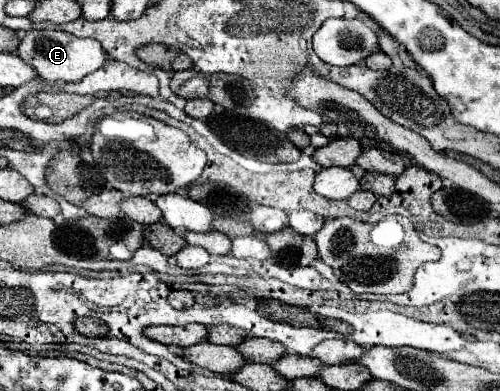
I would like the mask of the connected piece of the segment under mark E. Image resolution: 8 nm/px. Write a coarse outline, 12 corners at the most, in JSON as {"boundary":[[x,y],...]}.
{"boundary":[[29,30],[17,48],[49,82],[99,70],[97,40],[63,30]]}

